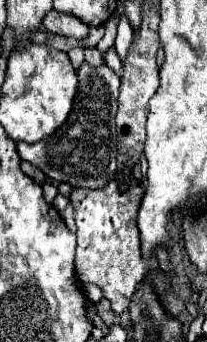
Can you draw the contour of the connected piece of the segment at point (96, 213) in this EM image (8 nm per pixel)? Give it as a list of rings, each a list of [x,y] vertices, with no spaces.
[[[132,178],[131,191],[125,192],[120,192],[118,184],[112,179],[102,190],[74,188],[70,196],[78,226],[76,274],[80,282],[98,284],[104,292],[104,298],[112,304],[112,310],[116,314],[128,310],[136,286],[140,286],[142,278],[150,272],[152,266],[156,266],[154,258],[142,260],[140,256],[140,234],[136,226],[136,216],[144,192],[140,182],[134,178]]]

